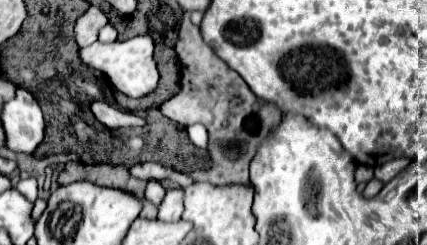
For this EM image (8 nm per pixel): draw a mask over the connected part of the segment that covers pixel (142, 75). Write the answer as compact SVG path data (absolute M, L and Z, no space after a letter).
M134 36L130 40L112 42L112 44L94 42L92 46L86 46L80 50L80 58L84 64L104 72L118 92L126 94L128 98L142 98L146 94L154 92L154 88L158 86L158 80L160 80L152 52L154 52L154 42L150 36Z

